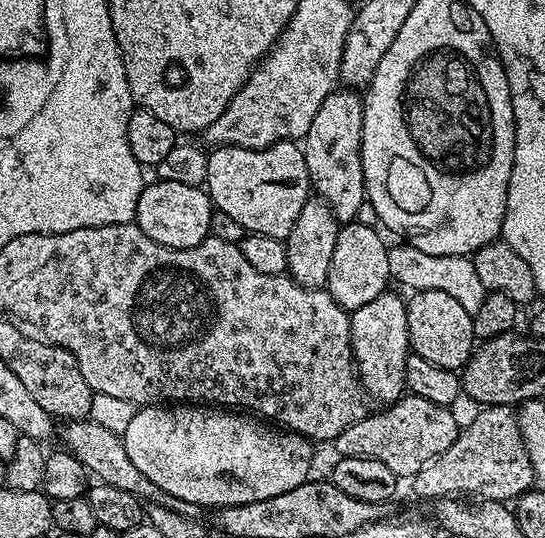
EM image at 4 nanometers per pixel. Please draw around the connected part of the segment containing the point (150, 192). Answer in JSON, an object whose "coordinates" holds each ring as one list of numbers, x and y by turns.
{"coordinates":[[156,179,145,182,138,197,134,222,142,229,142,233,146,233,146,237,150,237,150,241,158,241,158,245,174,249,190,249,209,238,210,217,213,210,212,199,204,187]]}

